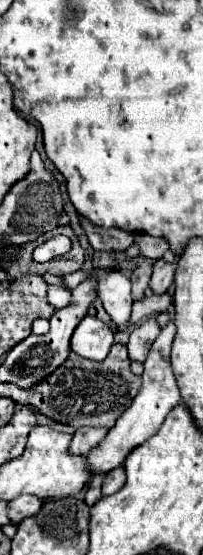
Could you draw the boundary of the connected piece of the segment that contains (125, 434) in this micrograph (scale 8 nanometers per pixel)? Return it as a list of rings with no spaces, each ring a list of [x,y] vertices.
[[[170,321],[166,327],[162,327],[162,333],[152,343],[150,353],[144,361],[142,387],[140,387],[138,395],[134,397],[132,405],[122,413],[122,417],[116,421],[116,425],[108,431],[106,441],[102,441],[102,445],[98,449],[92,449],[88,453],[88,465],[90,465],[92,473],[100,473],[100,471],[108,473],[108,471],[120,467],[124,463],[126,455],[136,445],[142,445],[150,435],[154,435],[160,429],[166,415],[170,413],[170,409],[182,401],[180,389],[176,383],[176,375],[174,375],[172,363],[170,363],[170,347],[172,347],[174,335],[176,335],[176,325],[174,325],[174,321]]]

